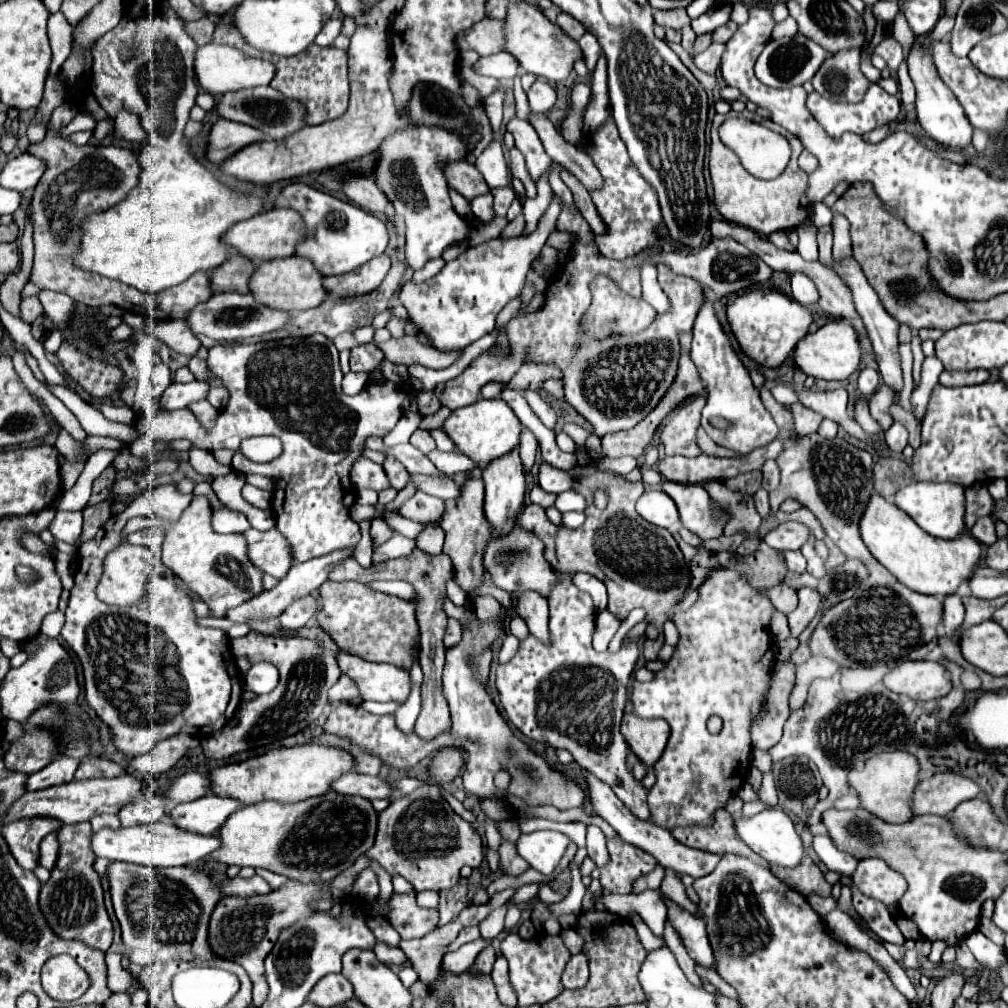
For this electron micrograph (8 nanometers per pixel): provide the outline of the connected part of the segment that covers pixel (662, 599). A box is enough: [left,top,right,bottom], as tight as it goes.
[518,473,690,661]

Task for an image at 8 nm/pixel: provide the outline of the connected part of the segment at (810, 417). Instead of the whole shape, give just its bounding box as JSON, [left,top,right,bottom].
[792,403,822,435]

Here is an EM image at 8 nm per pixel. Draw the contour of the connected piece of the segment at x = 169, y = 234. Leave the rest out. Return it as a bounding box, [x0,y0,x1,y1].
[76,11,264,293]

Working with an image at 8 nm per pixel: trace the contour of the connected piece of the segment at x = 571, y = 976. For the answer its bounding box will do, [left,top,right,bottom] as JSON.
[562,953,588,989]

